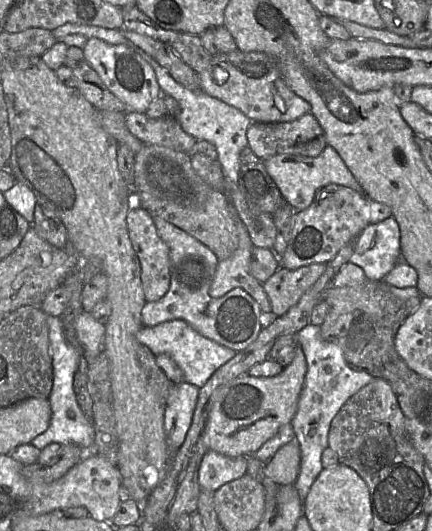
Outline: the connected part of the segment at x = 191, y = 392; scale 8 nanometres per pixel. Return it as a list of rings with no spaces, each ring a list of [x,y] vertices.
[[[191,383],[174,385],[166,402],[164,428],[173,449],[178,450],[191,426],[199,388]]]

